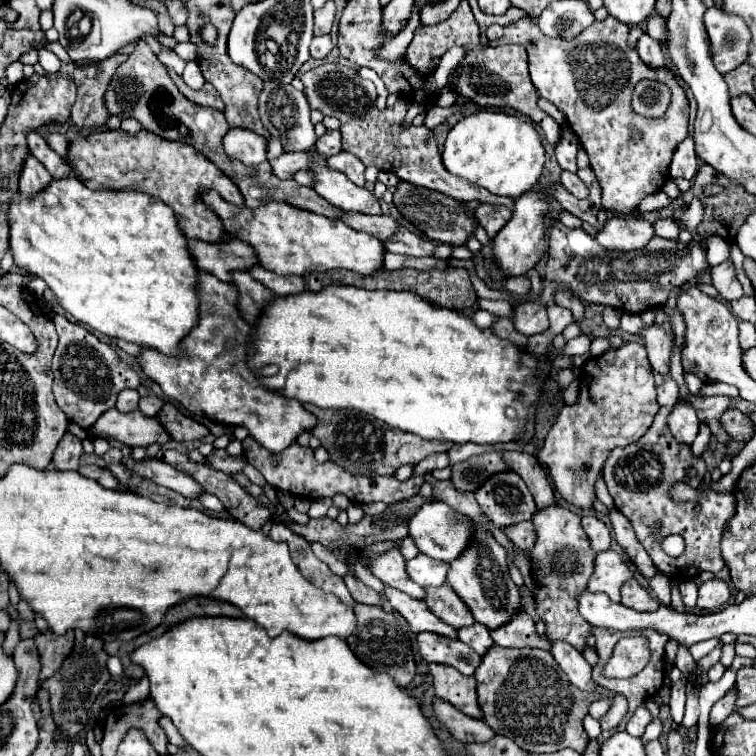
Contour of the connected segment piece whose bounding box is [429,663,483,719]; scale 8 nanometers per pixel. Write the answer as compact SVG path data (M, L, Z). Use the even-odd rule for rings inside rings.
M431 663L429 669L433 675L433 687L439 699L451 703L455 709L459 709L461 713L473 719L483 717L479 703L477 703L477 691L475 691L477 683L473 677L463 677L459 675L457 669L449 665Z

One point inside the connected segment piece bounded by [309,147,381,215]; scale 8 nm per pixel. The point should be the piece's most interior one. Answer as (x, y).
(330, 184)

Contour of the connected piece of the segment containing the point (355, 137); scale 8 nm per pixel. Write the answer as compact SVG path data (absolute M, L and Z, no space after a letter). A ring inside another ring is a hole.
M339 63L319 65L303 73L301 81L305 85L303 93L309 101L309 107L321 111L323 115L337 117L341 121L339 131L343 135L343 151L357 155L365 167L373 165L381 171L391 171L401 181L409 181L413 185L441 191L459 201L481 201L491 205L507 205L509 209L513 209L513 199L487 193L487 189L471 185L469 181L463 181L461 177L447 173L447 169L443 169L437 139L431 129L423 125L403 127L405 113L411 103L407 101L407 97L399 97L393 107L379 111L375 109L375 97L377 97L375 85L371 85L371 81L367 79L361 79L357 73L357 67L347 67Z

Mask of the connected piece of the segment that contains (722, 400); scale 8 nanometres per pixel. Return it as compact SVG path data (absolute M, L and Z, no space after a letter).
M689 395L687 401L695 407L695 411L699 420L705 419L707 422L710 419L719 419L721 411L733 407L733 401L725 396L701 396Z

